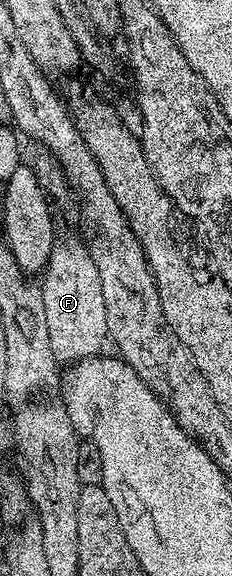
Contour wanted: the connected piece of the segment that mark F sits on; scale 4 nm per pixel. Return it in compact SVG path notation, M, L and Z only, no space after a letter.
M57 236L52 243L50 259L42 270L42 303L46 303L46 331L50 331L50 351L56 356L57 362L75 363L87 357L95 357L109 340L108 324L106 323L106 299L102 299L102 279L98 279L98 267L94 267L94 259L88 254L88 248L79 236Z

